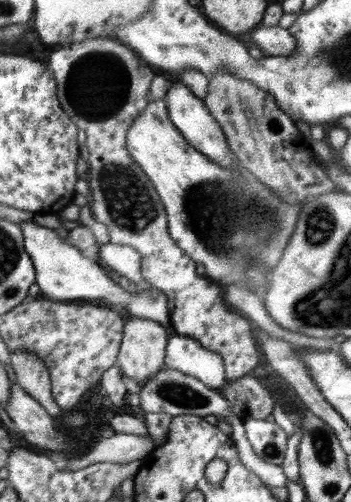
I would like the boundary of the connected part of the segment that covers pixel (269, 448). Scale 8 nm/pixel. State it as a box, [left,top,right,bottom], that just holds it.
[243,419,288,466]

